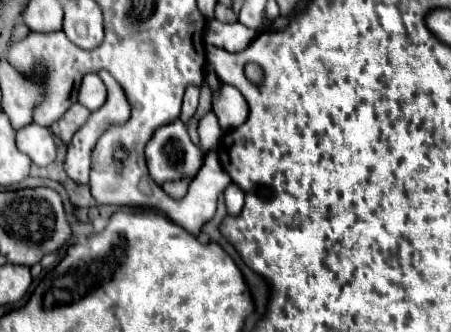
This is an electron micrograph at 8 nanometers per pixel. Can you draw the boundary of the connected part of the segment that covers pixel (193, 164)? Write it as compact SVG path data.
M179 119L155 131L153 139L145 147L145 155L149 173L159 185L173 179L195 177L207 157L199 145L193 145Z

